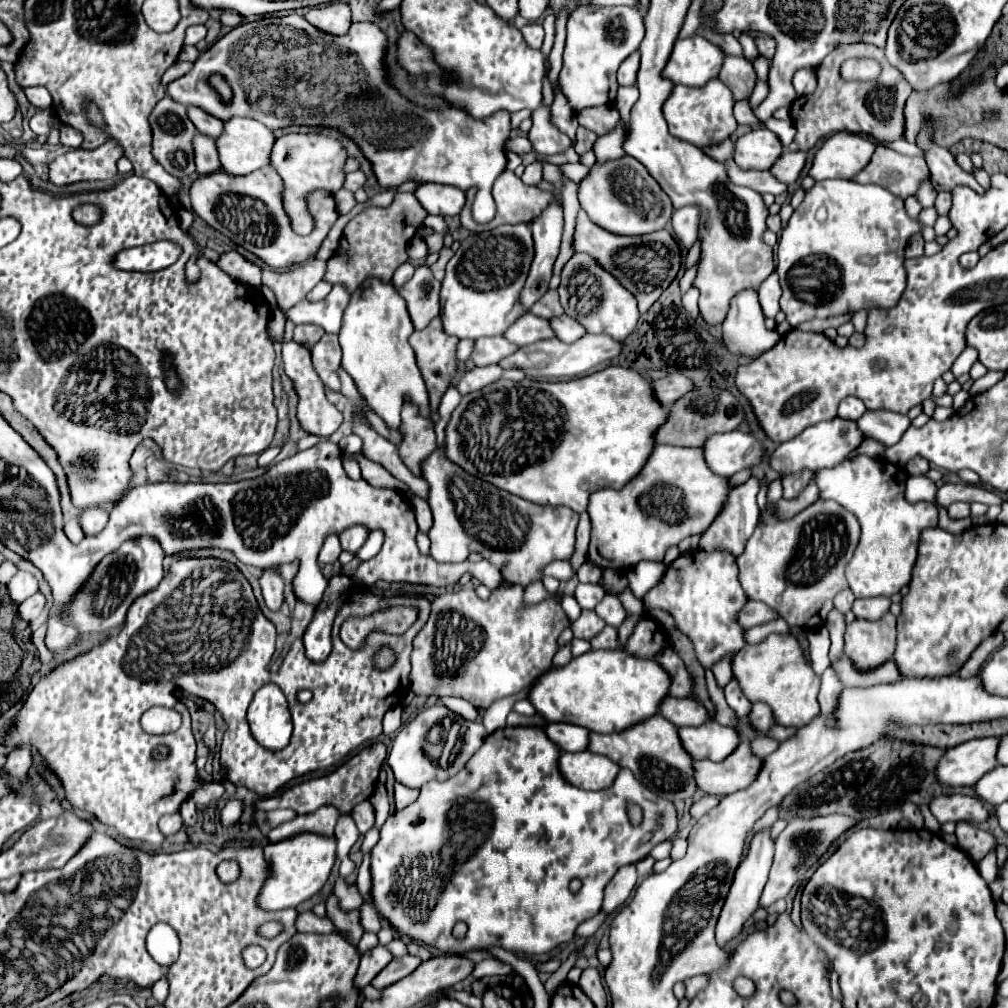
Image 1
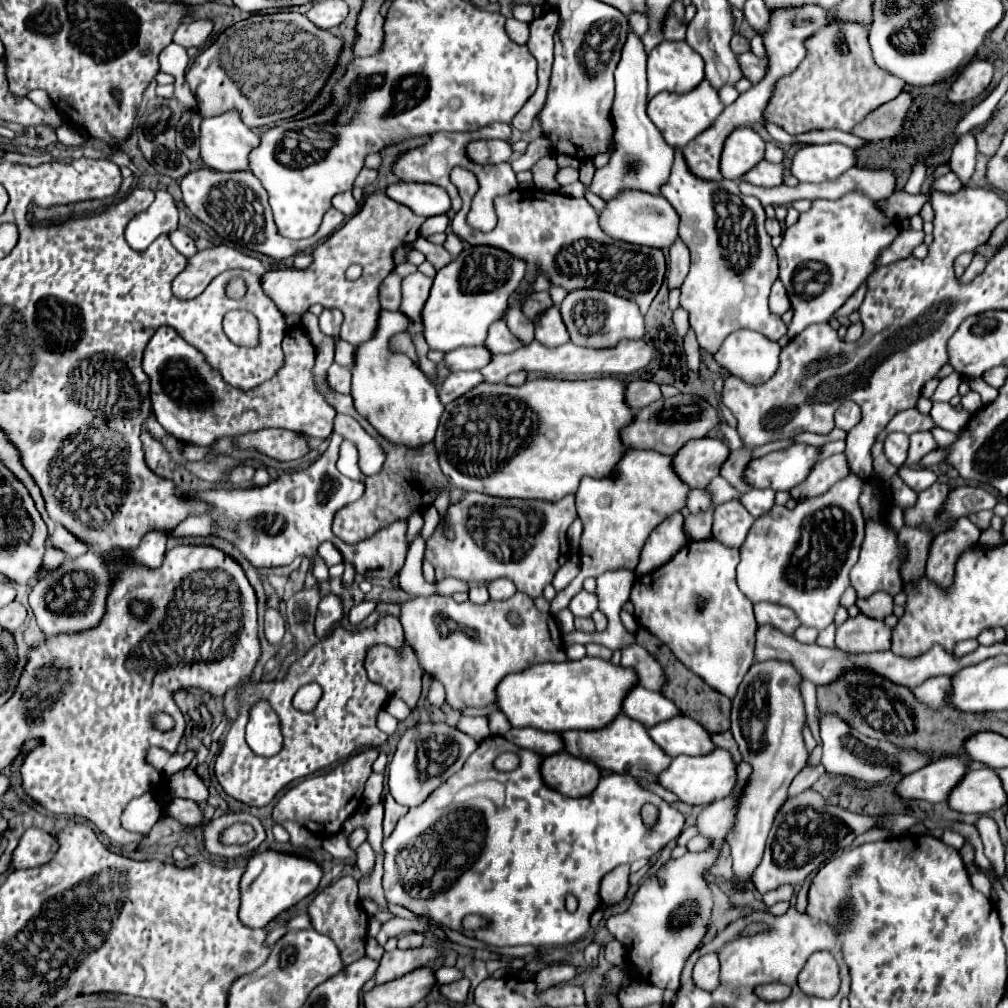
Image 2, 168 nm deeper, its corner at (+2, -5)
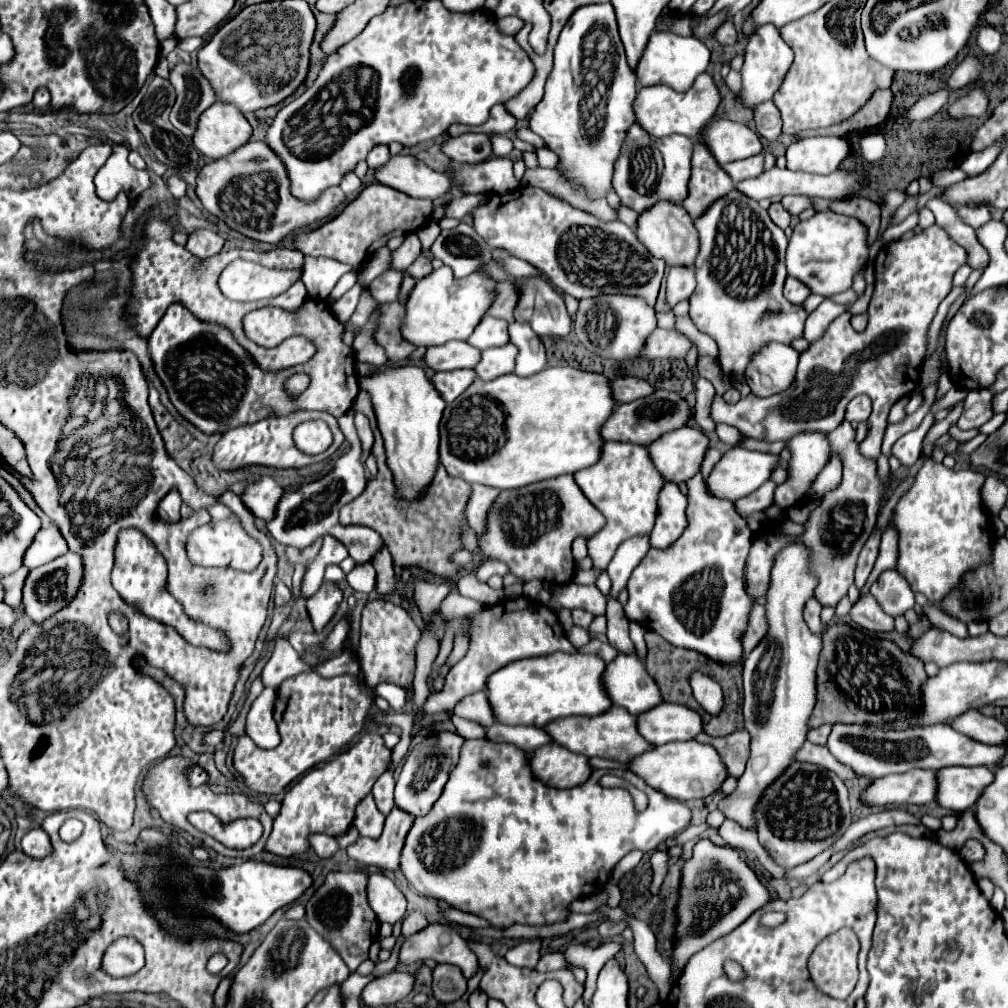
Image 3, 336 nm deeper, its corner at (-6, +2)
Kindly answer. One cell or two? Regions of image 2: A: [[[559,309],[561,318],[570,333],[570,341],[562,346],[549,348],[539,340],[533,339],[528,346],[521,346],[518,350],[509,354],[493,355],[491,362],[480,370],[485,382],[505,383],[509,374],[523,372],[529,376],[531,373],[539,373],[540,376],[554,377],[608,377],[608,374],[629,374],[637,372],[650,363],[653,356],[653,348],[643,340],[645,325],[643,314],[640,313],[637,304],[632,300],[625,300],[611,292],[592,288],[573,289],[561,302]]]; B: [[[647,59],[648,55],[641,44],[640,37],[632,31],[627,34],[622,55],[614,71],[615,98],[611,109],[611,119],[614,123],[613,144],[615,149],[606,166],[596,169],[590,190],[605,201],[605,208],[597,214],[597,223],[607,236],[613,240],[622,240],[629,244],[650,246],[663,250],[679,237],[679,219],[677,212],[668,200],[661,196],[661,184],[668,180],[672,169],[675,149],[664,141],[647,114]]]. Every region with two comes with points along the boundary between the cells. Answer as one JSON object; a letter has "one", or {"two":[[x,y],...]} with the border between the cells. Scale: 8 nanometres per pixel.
{"A":{"two":[[642,339],[623,338],[612,346],[598,348],[581,346],[570,341]]},"B":{"two":[[660,194],[641,189],[624,188],[605,201]]}}

